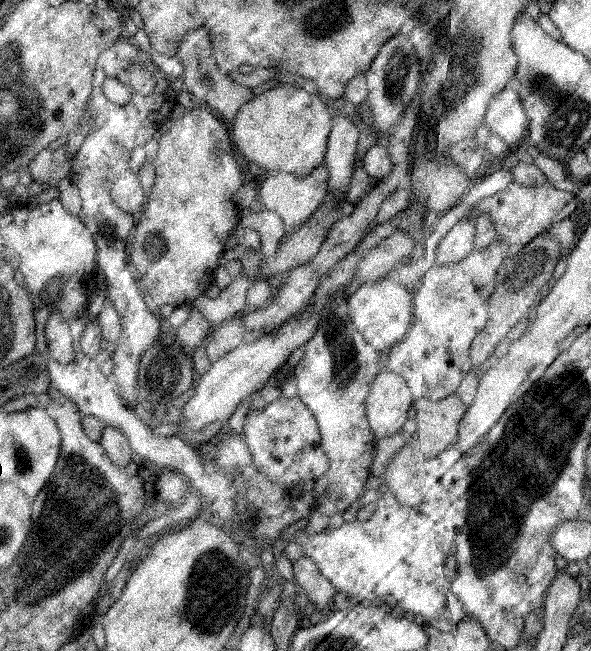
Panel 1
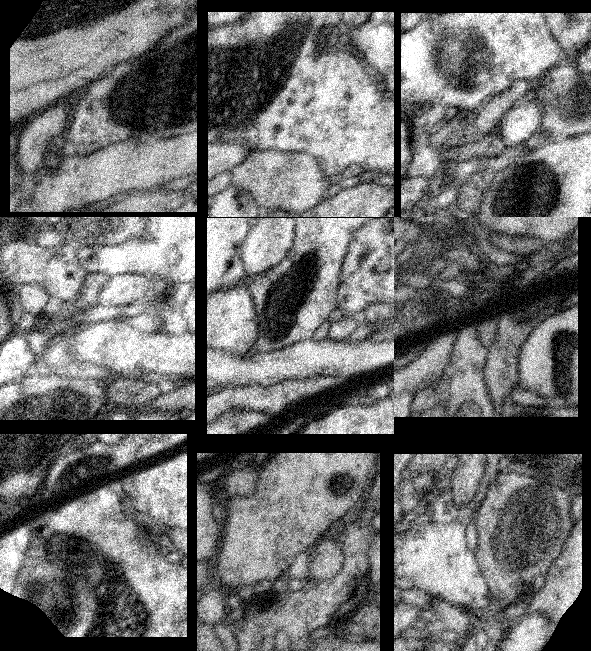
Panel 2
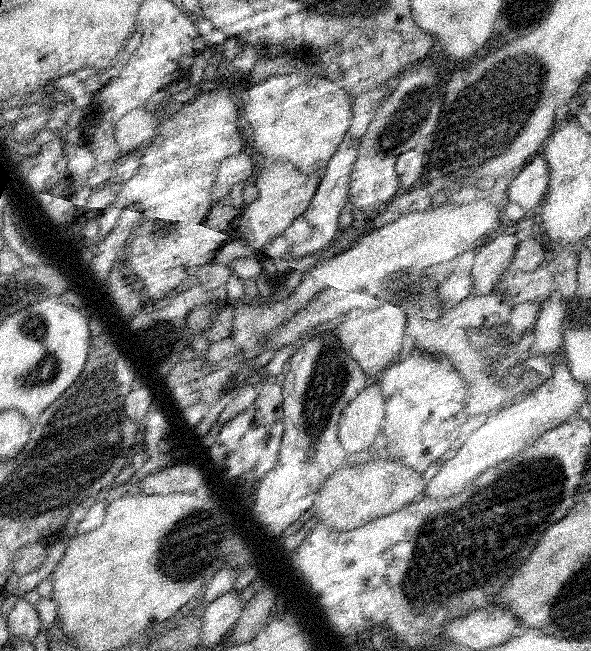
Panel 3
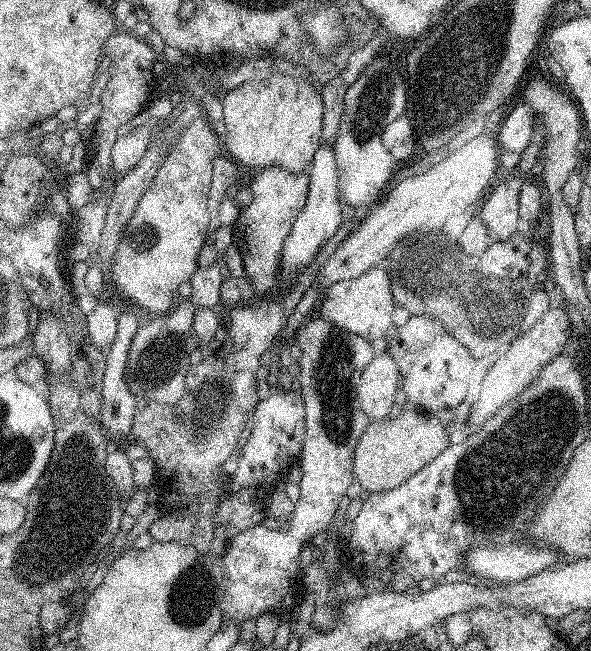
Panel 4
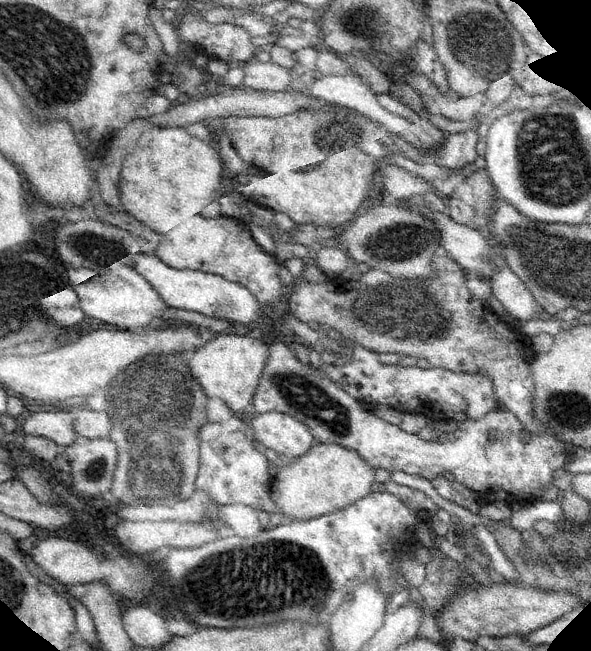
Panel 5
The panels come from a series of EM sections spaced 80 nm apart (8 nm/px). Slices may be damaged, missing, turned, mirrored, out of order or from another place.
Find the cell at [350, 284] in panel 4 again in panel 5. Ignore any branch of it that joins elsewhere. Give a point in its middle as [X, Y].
[229, 368]

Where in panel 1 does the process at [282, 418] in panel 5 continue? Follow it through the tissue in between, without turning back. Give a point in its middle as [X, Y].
[388, 401]

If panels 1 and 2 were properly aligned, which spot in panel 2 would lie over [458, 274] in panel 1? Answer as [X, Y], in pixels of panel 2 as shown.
[147, 260]

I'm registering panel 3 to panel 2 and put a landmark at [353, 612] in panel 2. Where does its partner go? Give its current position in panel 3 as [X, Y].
[87, 98]

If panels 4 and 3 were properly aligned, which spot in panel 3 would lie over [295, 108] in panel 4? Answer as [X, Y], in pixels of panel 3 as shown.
[319, 113]

